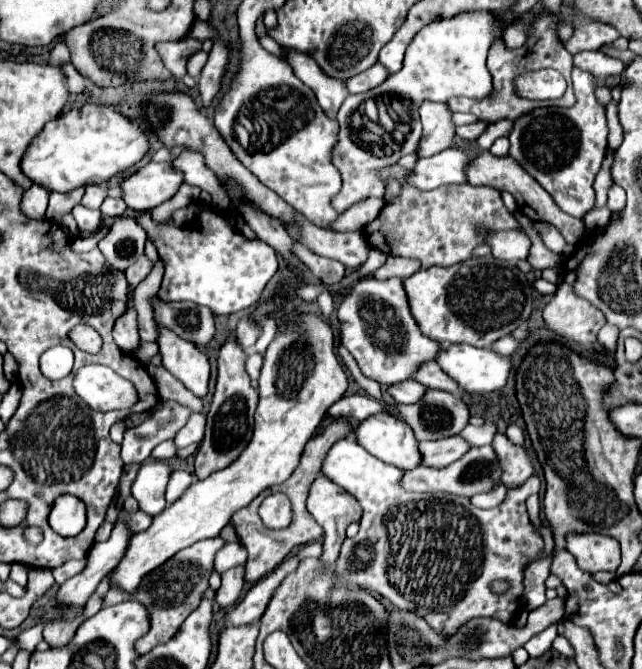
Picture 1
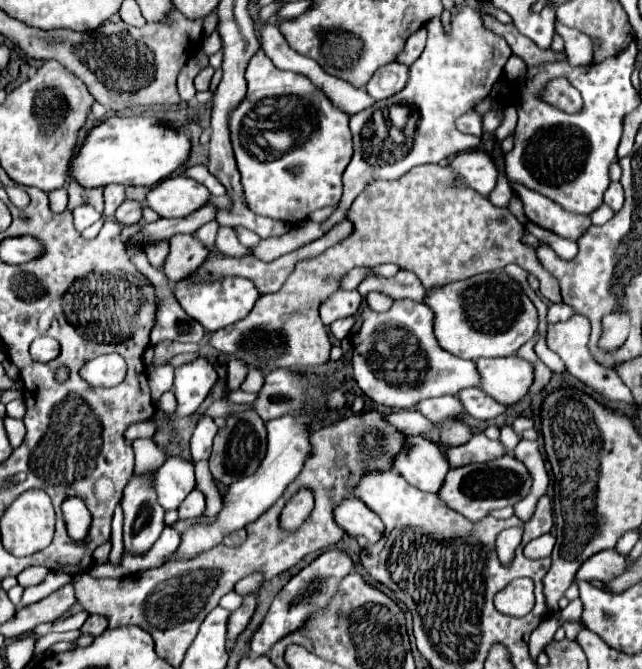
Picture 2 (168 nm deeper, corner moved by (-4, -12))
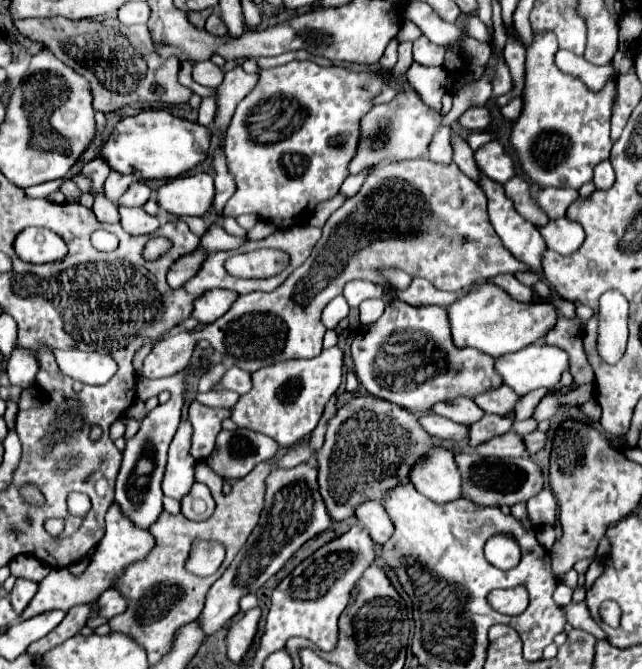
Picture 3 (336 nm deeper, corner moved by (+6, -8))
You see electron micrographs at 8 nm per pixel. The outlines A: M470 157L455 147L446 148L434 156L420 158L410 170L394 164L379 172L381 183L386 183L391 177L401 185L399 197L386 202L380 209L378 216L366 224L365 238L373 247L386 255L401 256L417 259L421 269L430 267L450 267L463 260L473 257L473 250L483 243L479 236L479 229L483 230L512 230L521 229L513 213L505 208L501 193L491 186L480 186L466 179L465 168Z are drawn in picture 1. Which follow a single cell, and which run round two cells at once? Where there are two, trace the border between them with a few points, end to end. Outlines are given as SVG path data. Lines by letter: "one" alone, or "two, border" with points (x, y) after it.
A: two, border (409, 170), (404, 180), (421, 190), (434, 189), (450, 183), (466, 182)

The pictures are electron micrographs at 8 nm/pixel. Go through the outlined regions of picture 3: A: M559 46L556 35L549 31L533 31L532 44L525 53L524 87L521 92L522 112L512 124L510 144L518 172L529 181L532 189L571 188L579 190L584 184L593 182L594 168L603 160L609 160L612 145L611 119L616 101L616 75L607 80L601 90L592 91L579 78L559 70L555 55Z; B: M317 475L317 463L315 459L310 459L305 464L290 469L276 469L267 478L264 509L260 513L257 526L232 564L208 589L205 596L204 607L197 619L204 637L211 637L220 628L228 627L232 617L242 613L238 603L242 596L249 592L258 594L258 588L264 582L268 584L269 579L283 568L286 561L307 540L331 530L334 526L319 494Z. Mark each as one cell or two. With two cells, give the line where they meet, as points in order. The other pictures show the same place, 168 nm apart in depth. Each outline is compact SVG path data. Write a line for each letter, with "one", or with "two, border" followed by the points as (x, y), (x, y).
A: one
B: one

